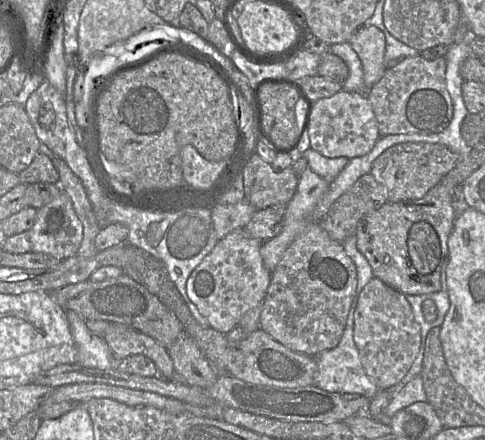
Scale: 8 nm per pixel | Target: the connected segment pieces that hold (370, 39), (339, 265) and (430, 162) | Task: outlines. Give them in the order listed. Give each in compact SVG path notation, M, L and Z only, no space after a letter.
M362 26L348 42L362 63L364 89L371 89L386 72L385 37L375 26Z
M312 221L272 271L260 328L286 348L315 357L339 344L356 288L356 265L343 244L333 240L319 221Z
M405 142L386 149L374 162L371 174L388 190L388 202L404 202L424 197L459 161L459 155L445 145Z

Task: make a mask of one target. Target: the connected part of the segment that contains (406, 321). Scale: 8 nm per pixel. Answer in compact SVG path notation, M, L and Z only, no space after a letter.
M373 277L362 289L354 313L354 341L367 376L380 390L391 390L411 368L421 344L421 327L405 295Z

